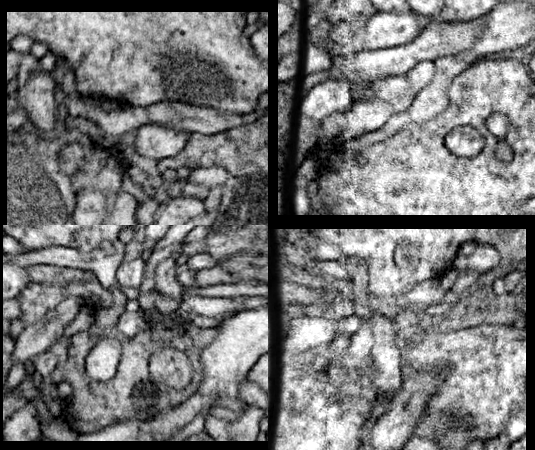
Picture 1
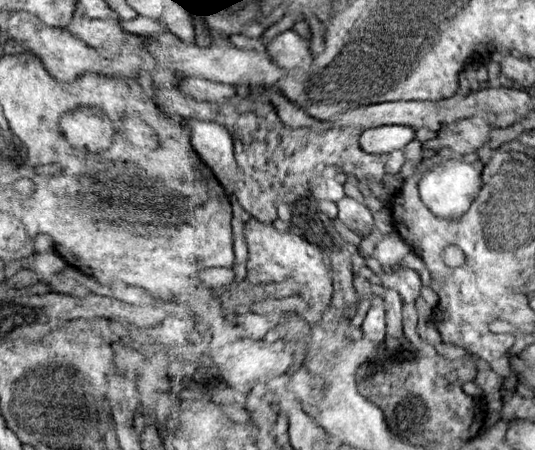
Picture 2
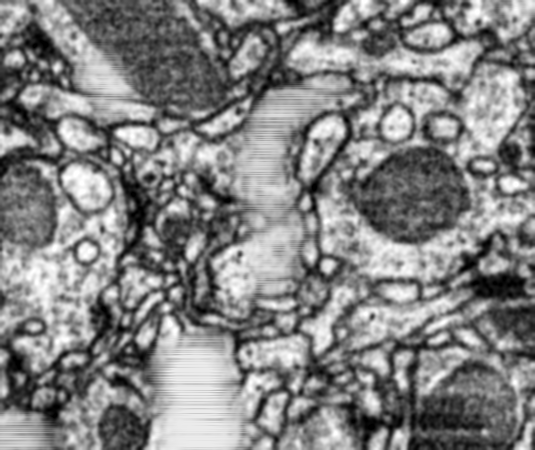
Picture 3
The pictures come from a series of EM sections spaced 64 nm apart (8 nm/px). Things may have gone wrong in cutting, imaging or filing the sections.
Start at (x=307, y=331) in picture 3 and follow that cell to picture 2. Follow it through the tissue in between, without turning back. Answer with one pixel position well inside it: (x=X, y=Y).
(x=145, y=220)

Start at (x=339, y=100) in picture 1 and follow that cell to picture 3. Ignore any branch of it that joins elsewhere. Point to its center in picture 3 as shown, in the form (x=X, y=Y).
(x=325, y=136)

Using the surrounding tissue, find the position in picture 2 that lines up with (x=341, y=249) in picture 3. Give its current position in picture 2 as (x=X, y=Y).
(x=211, y=260)

